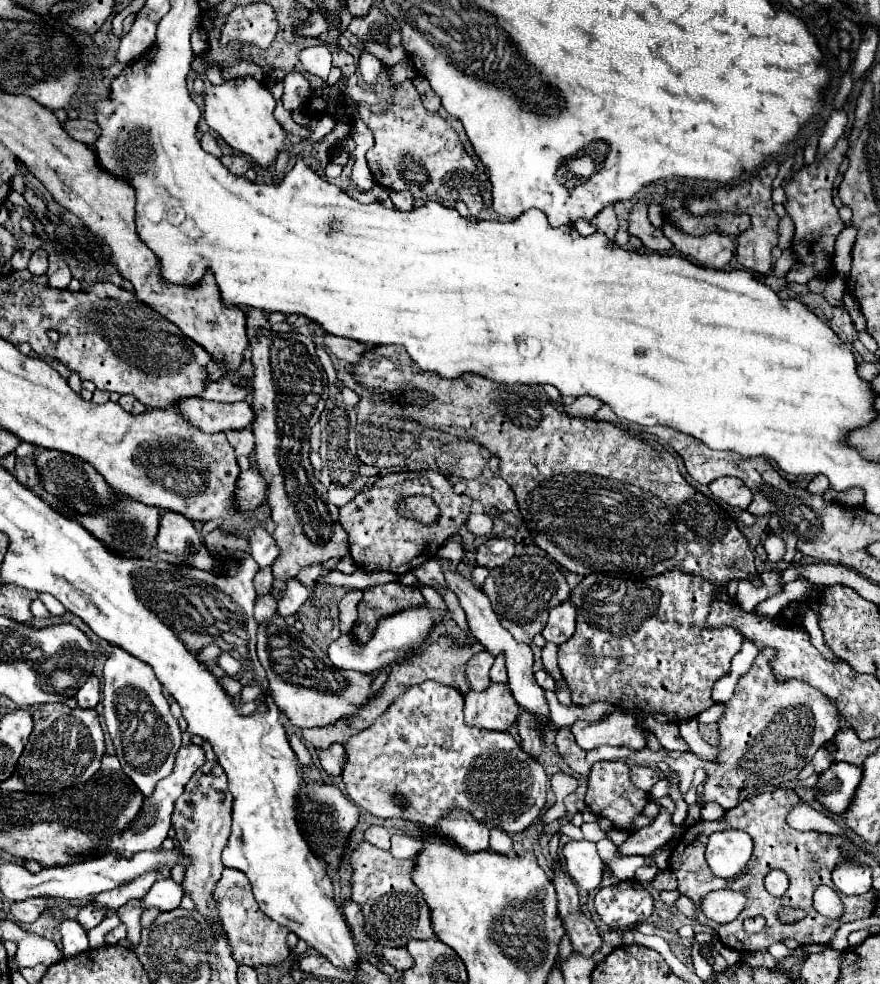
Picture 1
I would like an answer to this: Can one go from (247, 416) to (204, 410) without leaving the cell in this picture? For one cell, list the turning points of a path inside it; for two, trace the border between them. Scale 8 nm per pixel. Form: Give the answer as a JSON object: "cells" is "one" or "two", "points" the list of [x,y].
{"cells":"one","points":[[225,418]]}

